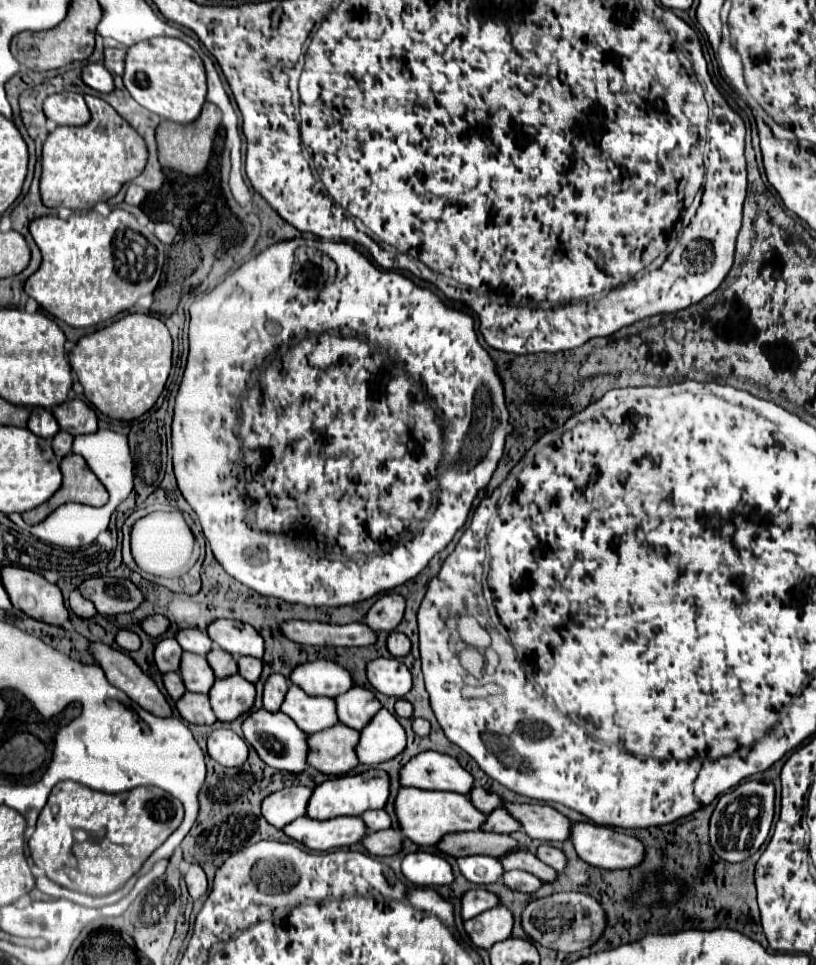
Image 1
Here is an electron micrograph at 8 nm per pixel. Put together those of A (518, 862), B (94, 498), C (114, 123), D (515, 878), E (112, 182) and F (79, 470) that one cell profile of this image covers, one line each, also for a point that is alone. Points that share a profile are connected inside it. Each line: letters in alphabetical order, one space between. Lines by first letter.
A
B F
C E
D

